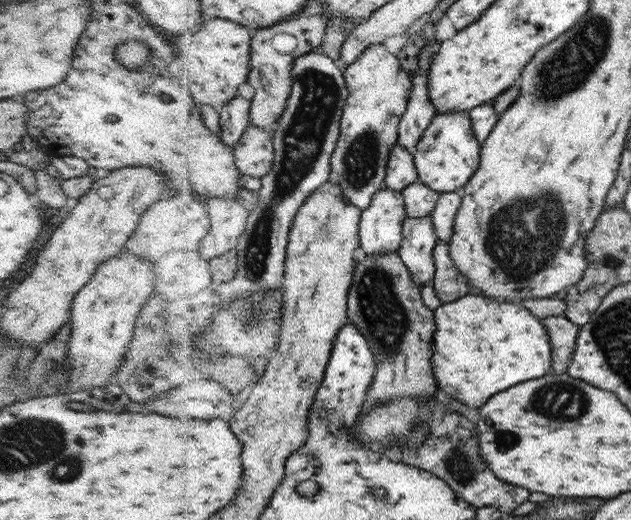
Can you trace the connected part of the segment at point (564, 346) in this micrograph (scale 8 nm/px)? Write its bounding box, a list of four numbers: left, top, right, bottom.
[542,315,579,374]

